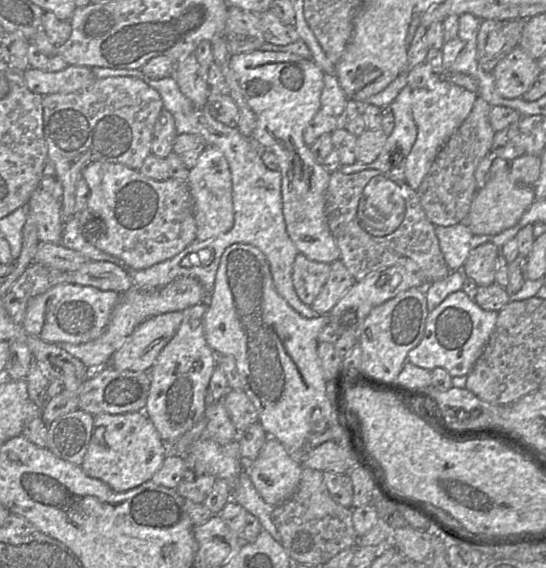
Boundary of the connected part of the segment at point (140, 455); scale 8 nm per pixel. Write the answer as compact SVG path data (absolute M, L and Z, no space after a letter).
M144 412L103 413L94 416L92 435L80 466L87 476L101 480L116 492L126 492L150 480L167 454L168 445Z

